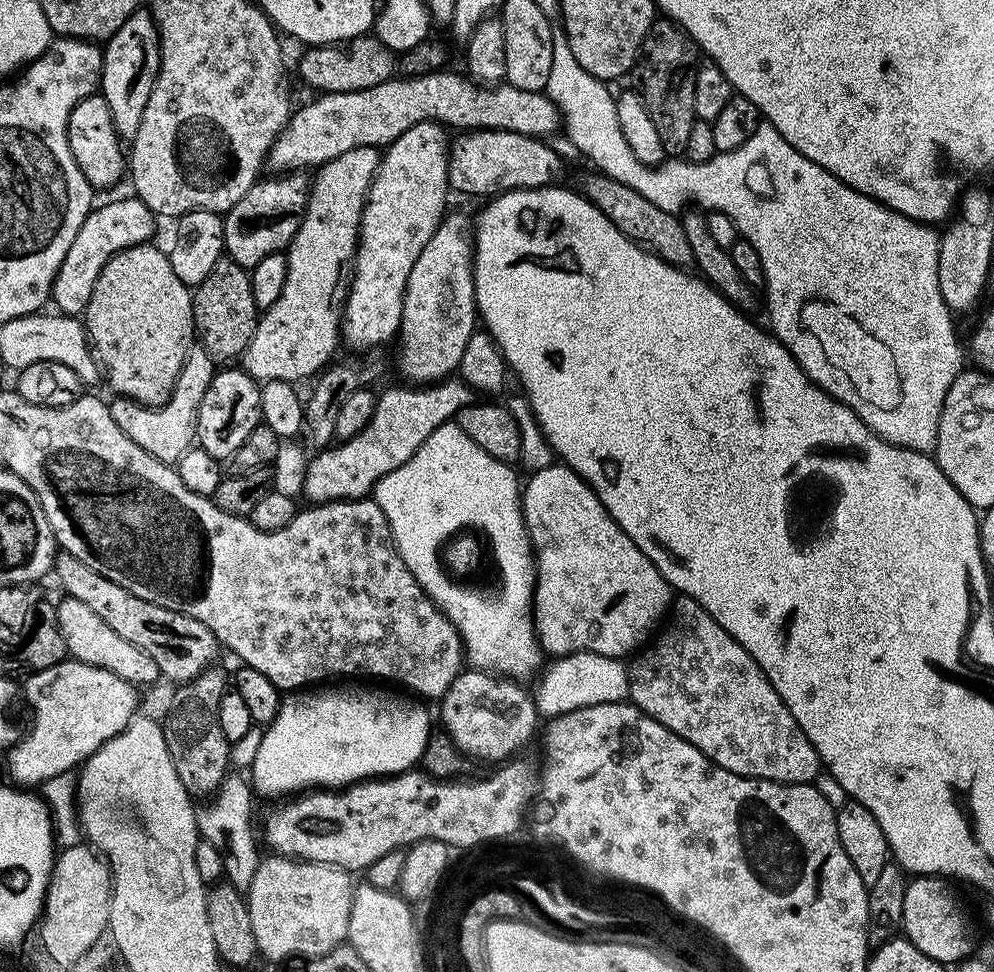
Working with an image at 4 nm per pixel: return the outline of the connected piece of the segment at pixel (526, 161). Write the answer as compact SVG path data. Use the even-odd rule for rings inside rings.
M477 129L466 132L451 141L448 155L448 184L456 193L488 198L502 192L520 188L543 188L551 185L562 168L562 160L557 152L550 148L547 141L535 136L518 134L516 131L498 131L496 129Z

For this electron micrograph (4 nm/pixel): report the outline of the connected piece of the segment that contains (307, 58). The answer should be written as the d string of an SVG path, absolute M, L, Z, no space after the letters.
M372 34L346 40L343 44L308 46L303 51L300 56L300 76L310 87L317 88L315 91L320 94L366 90L393 79L398 68L394 53Z

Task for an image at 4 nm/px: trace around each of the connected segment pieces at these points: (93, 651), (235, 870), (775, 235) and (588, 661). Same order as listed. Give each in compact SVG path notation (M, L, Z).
M65 595L63 599L61 604L55 605L56 617L71 659L89 663L90 666L101 667L135 686L152 684L155 680L161 679L158 662L154 662L154 658L146 654L146 650L134 646L134 642L126 642L126 638L110 630L110 626L106 626L106 622L102 622L102 618L98 618L98 614L90 610L90 606L78 602L78 598Z
M230 774L224 779L220 789L211 797L210 802L196 814L196 830L203 839L218 846L224 854L224 874L227 883L232 884L242 894L247 893L250 882L258 870L262 852L256 849L258 836L252 833L252 800L254 789L240 774Z
M562 30L554 31L554 59L551 63L550 78L546 89L547 96L556 103L560 109L563 123L568 124L568 136L572 139L572 144L584 156L589 156L593 160L595 167L599 171L608 175L610 179L625 183L631 189L642 194L642 198L650 198L654 206L662 206L662 210L667 212L679 213L680 207L687 200L697 200L699 207L704 210L721 212L726 214L734 223L736 231L743 239L758 250L758 258L762 258L762 270L764 271L763 291L768 291L768 320L770 331L781 344L786 345L790 354L798 362L800 367L819 388L842 402L848 408L858 414L860 421L867 426L874 434L878 434L888 444L897 444L899 448L909 448L915 452L925 454L931 453L936 446L936 435L938 434L938 422L942 414L942 406L954 378L958 378L966 364L966 352L960 349L960 340L956 337L956 324L954 313L946 306L942 298L942 290L938 290L938 250L940 249L940 236L935 227L922 224L918 220L911 220L908 216L898 214L892 208L887 208L885 204L880 204L874 198L870 198L861 192L855 192L850 186L843 184L834 174L830 174L822 166L810 162L778 130L773 124L762 122L754 134L738 150L729 152L717 152L715 156L702 162L693 164L684 158L668 158L663 163L655 167L648 167L634 156L634 151L623 137L622 129L618 124L618 110L616 109L616 99L614 92L611 92L609 85L598 77L590 75L587 70L574 58L574 50L570 50L568 36Z
M576 651L551 662L548 668L543 669L545 672L533 691L539 717L549 720L586 706L625 703L628 700L628 669L619 657Z

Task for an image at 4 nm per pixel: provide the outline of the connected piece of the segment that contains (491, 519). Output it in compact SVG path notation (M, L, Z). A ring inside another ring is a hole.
M449 422L443 424L438 430L434 430L434 434L430 434L430 438L426 438L426 442L422 442L422 446L418 446L418 450L414 454L414 458L410 458L410 462L398 466L398 470L390 470L390 474L386 474L381 480L377 480L374 489L374 499L377 506L386 514L388 525L392 531L391 541L396 545L396 549L399 550L402 562L406 562L410 574L414 574L414 578L418 578L418 582L423 586L426 595L440 607L440 611L446 614L446 618L450 618L450 622L458 630L458 634L464 643L464 654L467 663L473 669L481 672L491 672L509 678L524 678L520 676L528 676L536 667L538 667L537 669L541 667L540 656L542 657L542 649L539 640L536 638L536 625L534 623L534 609L532 606L532 595L536 593L536 561L532 555L532 543L530 542L528 531L524 525L522 484L521 481L516 481L516 476L512 471L513 469L509 465L503 464L502 461L494 458L490 454L486 454L486 450L482 450L482 446L470 442L470 438L466 438L466 434L462 434L462 430L455 422ZM462 524L481 527L482 530L486 530L489 533L490 542L494 542L495 561L497 563L496 571L498 573L498 579L496 581L496 585L498 586L497 592L477 592L457 588L455 584L449 584L448 580L444 579L439 566L436 565L436 555L434 555L436 545L445 537L447 532L451 532L451 530Z

